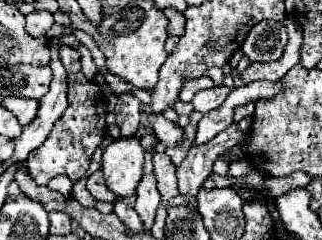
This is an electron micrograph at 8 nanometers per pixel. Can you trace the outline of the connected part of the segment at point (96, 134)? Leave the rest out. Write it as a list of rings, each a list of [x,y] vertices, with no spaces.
[[[64,45],[60,49],[60,59],[68,71],[68,101],[70,101],[70,105],[64,111],[64,115],[54,123],[48,139],[38,149],[34,149],[26,159],[26,167],[38,185],[46,185],[56,175],[66,175],[70,181],[82,179],[88,171],[92,153],[96,151],[96,147],[102,143],[102,139],[106,135],[106,113],[108,113],[106,107],[108,107],[108,103],[106,103],[106,97],[104,97],[100,85],[82,73],[80,53],[76,49]]]

